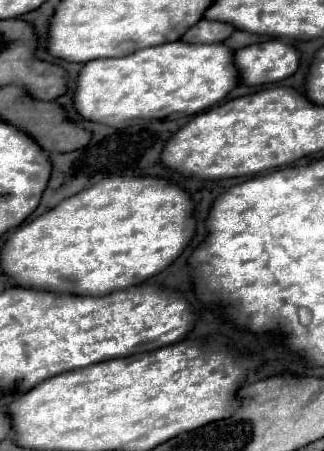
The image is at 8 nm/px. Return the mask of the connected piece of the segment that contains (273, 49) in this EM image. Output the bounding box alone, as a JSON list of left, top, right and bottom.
[235,39,301,85]

